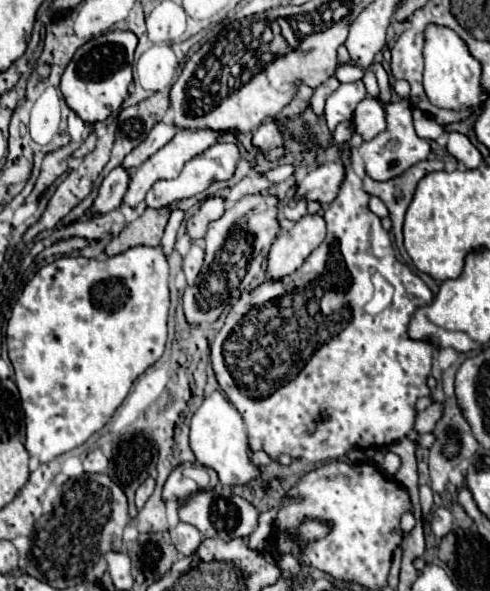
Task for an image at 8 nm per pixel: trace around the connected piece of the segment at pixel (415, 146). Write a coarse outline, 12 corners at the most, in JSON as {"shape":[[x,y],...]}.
{"shape":[[408,99],[386,103],[388,129],[360,145],[366,173],[386,181],[430,155]]}

